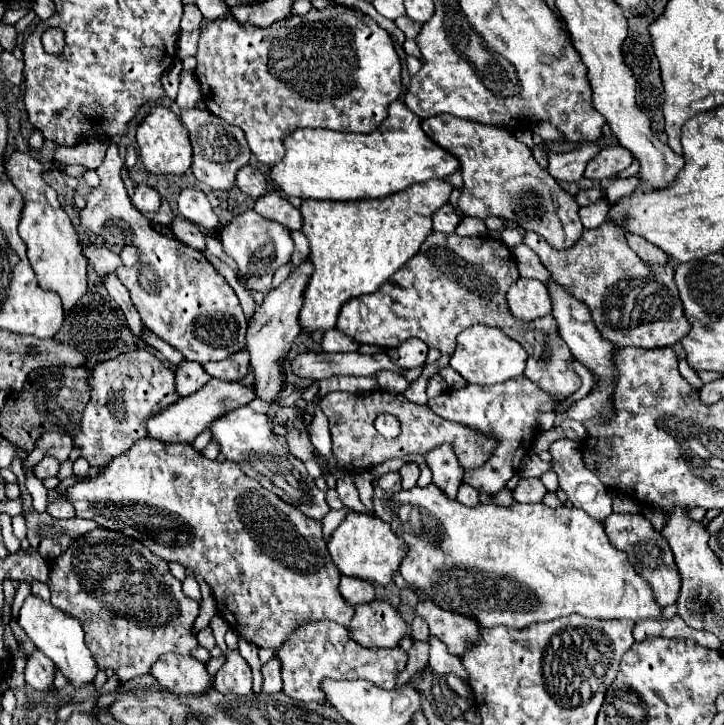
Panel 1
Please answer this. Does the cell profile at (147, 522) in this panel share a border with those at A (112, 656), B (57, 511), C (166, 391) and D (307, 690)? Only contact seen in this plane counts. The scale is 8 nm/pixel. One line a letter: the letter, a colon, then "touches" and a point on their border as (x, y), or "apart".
A: touches (137, 540)
B: touches (70, 504)
C: touches (126, 450)
D: touches (310, 620)

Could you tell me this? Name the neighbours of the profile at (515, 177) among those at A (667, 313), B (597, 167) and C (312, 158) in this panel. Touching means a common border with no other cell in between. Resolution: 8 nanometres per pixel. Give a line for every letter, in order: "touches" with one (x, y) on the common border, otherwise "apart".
A: touches (554, 246)
B: apart
C: touches (439, 145)

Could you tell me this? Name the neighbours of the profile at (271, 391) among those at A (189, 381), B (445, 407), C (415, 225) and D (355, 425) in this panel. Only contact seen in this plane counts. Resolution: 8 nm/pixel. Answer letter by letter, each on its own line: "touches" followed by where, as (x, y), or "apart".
A: apart
B: apart
C: touches (305, 291)
D: apart

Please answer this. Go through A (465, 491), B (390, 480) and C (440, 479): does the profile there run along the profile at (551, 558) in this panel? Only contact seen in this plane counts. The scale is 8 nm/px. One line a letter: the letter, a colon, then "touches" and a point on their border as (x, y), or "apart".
A: touches (466, 505)
B: touches (389, 493)
C: touches (443, 491)

